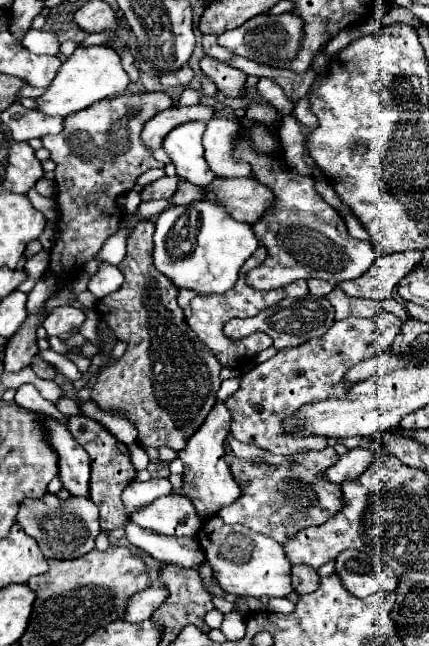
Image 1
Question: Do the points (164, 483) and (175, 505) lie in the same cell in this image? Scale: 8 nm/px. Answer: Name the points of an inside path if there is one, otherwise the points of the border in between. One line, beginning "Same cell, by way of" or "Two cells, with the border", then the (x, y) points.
Two cells, with the border (130, 520), (133, 513), (149, 506), (154, 500), (171, 493)

